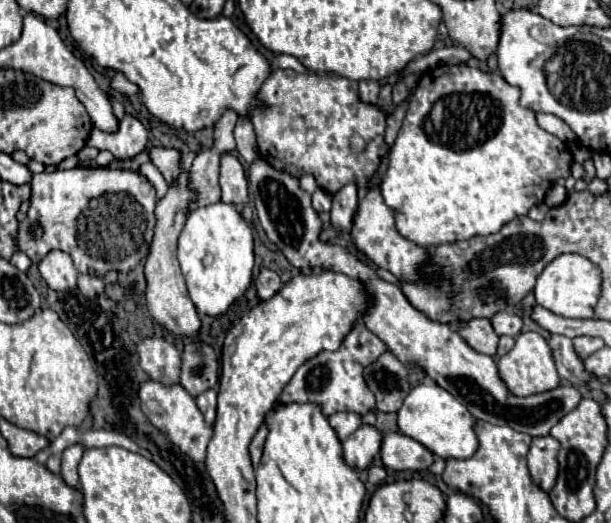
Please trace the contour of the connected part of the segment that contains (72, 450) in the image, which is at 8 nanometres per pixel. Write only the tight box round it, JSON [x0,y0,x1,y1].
[62,445,82,487]

